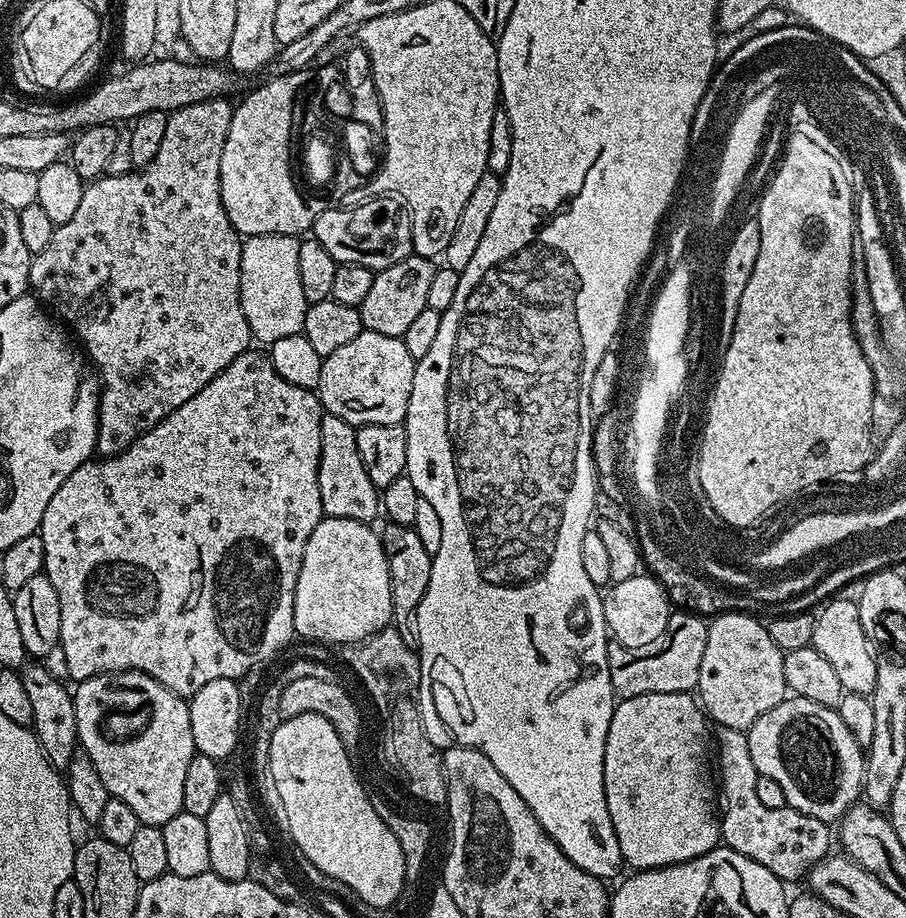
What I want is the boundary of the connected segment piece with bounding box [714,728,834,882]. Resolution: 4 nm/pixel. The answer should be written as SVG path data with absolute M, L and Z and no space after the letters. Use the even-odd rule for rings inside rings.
M720 728L715 733L714 744L720 747L720 772L718 768L718 796L722 801L720 834L727 847L746 854L758 866L766 866L779 880L791 882L807 877L813 866L829 855L834 832L825 821L810 818L791 810L770 810L758 798L758 773L754 758L750 758L747 735L738 728Z

